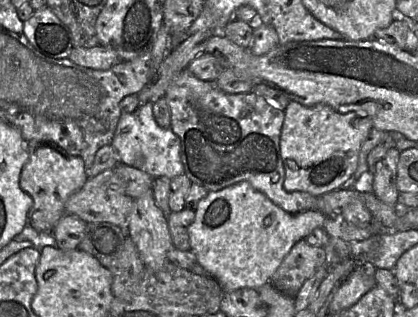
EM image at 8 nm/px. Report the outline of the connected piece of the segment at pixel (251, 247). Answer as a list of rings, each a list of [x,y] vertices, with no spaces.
[[[242,181],[218,191],[212,191],[201,199],[195,210],[195,219],[189,227],[191,250],[207,273],[215,278],[224,292],[242,288],[258,289],[271,281],[275,271],[293,246],[305,239],[314,229],[323,229],[328,236],[341,237],[348,242],[370,238],[376,233],[376,223],[354,226],[341,217],[328,217],[316,209],[291,214],[273,203],[266,195],[257,191],[247,181]]]

